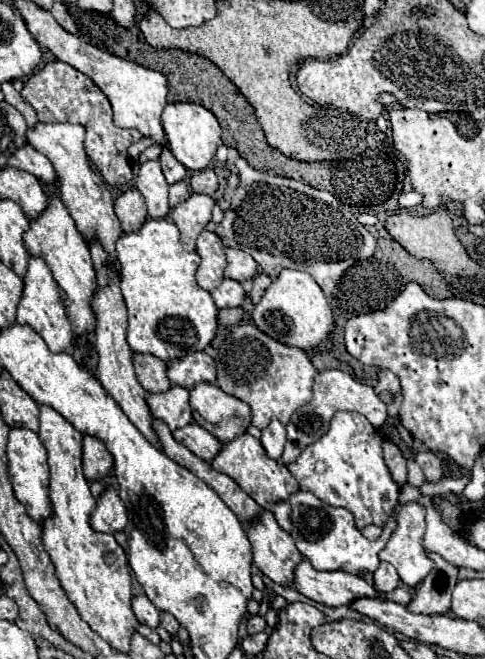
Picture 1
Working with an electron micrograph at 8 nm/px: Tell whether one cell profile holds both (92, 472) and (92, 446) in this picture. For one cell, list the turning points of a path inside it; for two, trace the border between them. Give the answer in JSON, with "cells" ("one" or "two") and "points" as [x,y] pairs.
{"cells":"one","points":[[94,459]]}

